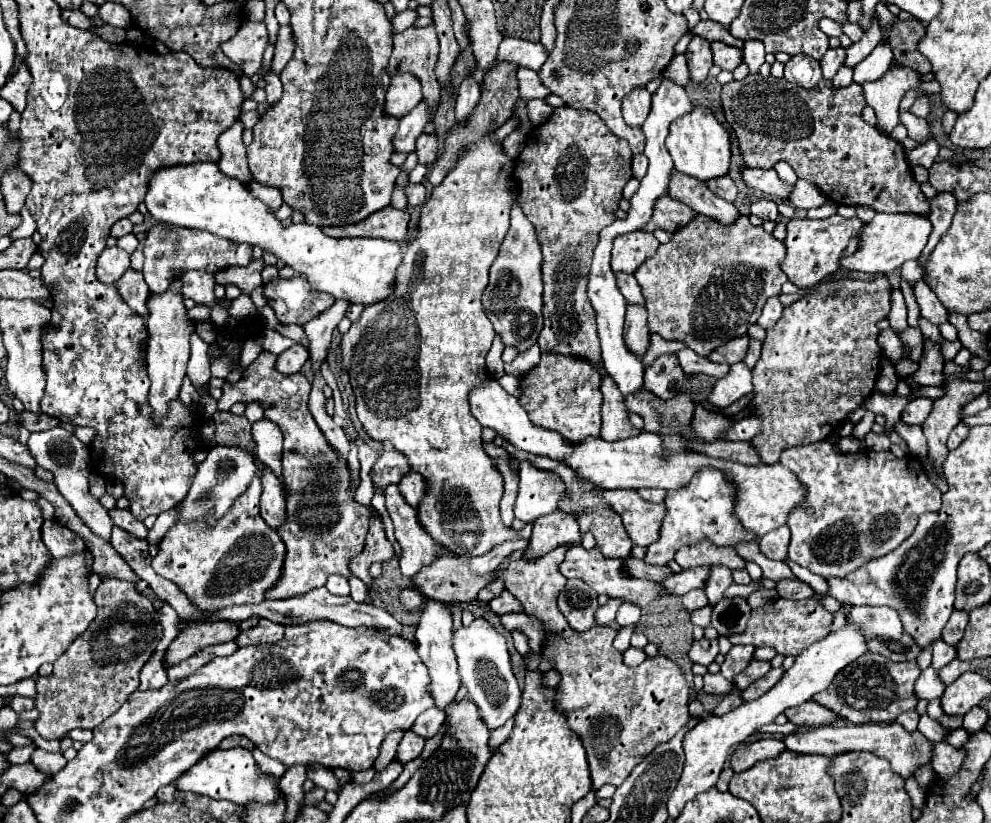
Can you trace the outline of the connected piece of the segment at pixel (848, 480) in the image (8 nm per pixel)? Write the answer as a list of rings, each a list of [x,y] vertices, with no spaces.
[[[819,441],[785,449],[779,463],[791,467],[807,489],[805,499],[791,509],[787,517],[787,527],[791,529],[789,559],[821,577],[845,577],[863,563],[891,553],[913,533],[919,515],[941,509],[939,489],[927,479],[921,469],[921,461],[913,455],[897,459],[891,451],[875,453],[871,449],[861,449],[857,453],[835,453],[833,445]]]

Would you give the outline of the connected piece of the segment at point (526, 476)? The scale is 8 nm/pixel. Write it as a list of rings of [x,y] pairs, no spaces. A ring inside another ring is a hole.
[[[525,461],[519,465],[519,477],[519,497],[515,501],[517,519],[533,523],[537,517],[549,515],[557,509],[557,503],[565,493],[561,477],[551,471],[533,469],[533,465]]]

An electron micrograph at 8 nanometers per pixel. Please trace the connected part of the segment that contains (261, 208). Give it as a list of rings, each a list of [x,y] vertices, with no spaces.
[[[191,163],[157,169],[157,173],[149,179],[145,205],[157,221],[203,229],[239,243],[261,245],[265,251],[275,253],[285,265],[305,275],[315,291],[329,293],[333,299],[345,299],[349,303],[373,305],[387,299],[393,293],[395,273],[403,259],[401,245],[393,241],[333,239],[321,229],[305,223],[283,227],[281,221],[269,213],[265,203],[253,199],[241,181],[223,177],[215,163]]]

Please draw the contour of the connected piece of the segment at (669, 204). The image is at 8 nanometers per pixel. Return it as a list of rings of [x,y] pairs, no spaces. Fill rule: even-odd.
[[[669,195],[661,197],[655,205],[655,213],[653,217],[641,227],[643,231],[655,231],[655,229],[663,229],[663,231],[677,231],[679,227],[685,227],[689,221],[693,221],[697,217],[697,213],[687,207],[681,205],[679,201],[671,201]]]

